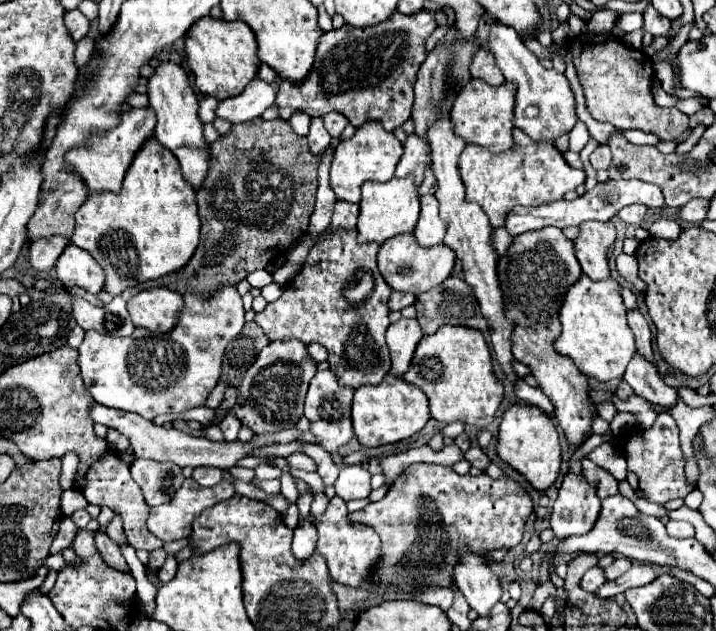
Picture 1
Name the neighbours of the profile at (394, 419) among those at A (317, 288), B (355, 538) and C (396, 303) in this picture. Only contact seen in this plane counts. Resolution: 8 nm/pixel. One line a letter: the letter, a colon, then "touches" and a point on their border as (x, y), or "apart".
A: touches (372, 384)
B: apart
C: apart

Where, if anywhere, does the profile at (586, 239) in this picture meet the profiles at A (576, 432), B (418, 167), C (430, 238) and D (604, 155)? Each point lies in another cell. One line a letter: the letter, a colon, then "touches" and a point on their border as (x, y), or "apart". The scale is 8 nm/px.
A: touches (577, 258)
B: apart
C: apart
D: apart

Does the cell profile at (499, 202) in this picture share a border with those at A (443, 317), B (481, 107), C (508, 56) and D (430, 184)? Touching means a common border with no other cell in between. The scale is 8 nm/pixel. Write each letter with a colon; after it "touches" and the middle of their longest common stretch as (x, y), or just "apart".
A: apart
B: touches (489, 150)
C: touches (532, 138)
D: apart

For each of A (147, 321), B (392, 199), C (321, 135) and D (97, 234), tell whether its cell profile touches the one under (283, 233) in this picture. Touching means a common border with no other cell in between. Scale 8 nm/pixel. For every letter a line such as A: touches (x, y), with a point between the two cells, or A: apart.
A: touches (155, 286)
B: apart
C: touches (311, 147)
D: touches (188, 259)

